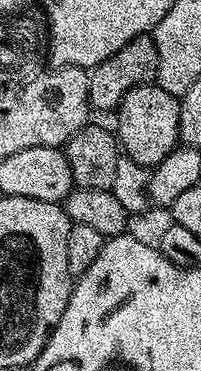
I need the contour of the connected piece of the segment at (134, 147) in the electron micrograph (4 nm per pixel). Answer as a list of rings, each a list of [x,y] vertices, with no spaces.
[[[156,82],[144,83],[127,93],[115,112],[118,144],[131,161],[154,169],[168,154],[179,146],[179,109],[181,100],[157,86]]]

